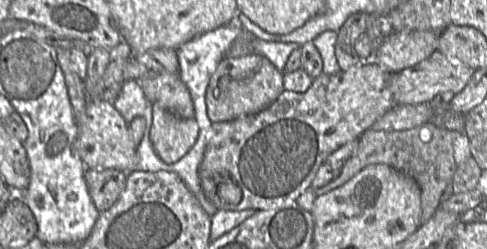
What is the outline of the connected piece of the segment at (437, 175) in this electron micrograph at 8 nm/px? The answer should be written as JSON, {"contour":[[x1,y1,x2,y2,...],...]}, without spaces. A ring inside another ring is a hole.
{"contour":[[430,121,418,127,402,131,366,130,358,138,358,147,344,164,340,174,327,185,314,191,323,195,343,185,369,165,385,164,411,176,421,190,419,226,426,223,437,211,446,188,452,183,457,164,454,159,453,142,459,131,449,131]]}

